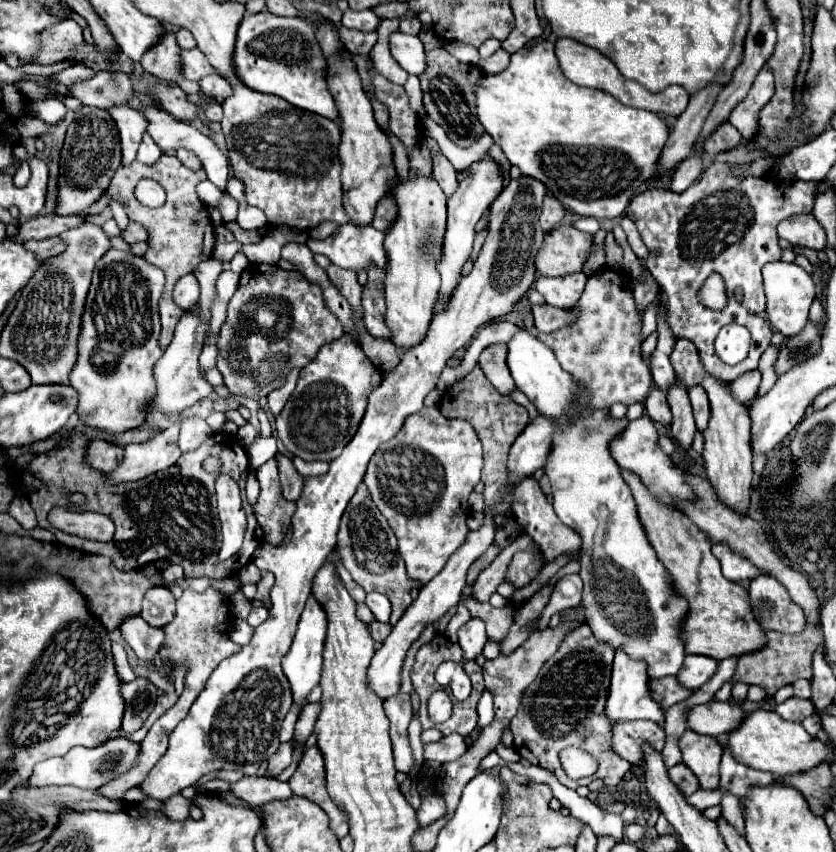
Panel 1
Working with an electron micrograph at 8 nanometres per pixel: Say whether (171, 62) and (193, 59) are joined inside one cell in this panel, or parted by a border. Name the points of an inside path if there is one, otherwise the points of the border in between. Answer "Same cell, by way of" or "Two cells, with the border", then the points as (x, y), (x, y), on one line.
Two cells, with the border (182, 51), (182, 75), (185, 75), (186, 79), (198, 81)

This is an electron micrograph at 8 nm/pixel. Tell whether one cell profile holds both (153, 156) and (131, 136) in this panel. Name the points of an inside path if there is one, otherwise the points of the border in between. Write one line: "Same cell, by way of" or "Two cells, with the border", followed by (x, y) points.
Two cells, with the border (137, 159), (139, 146), (141, 145), (144, 133), (147, 131)

